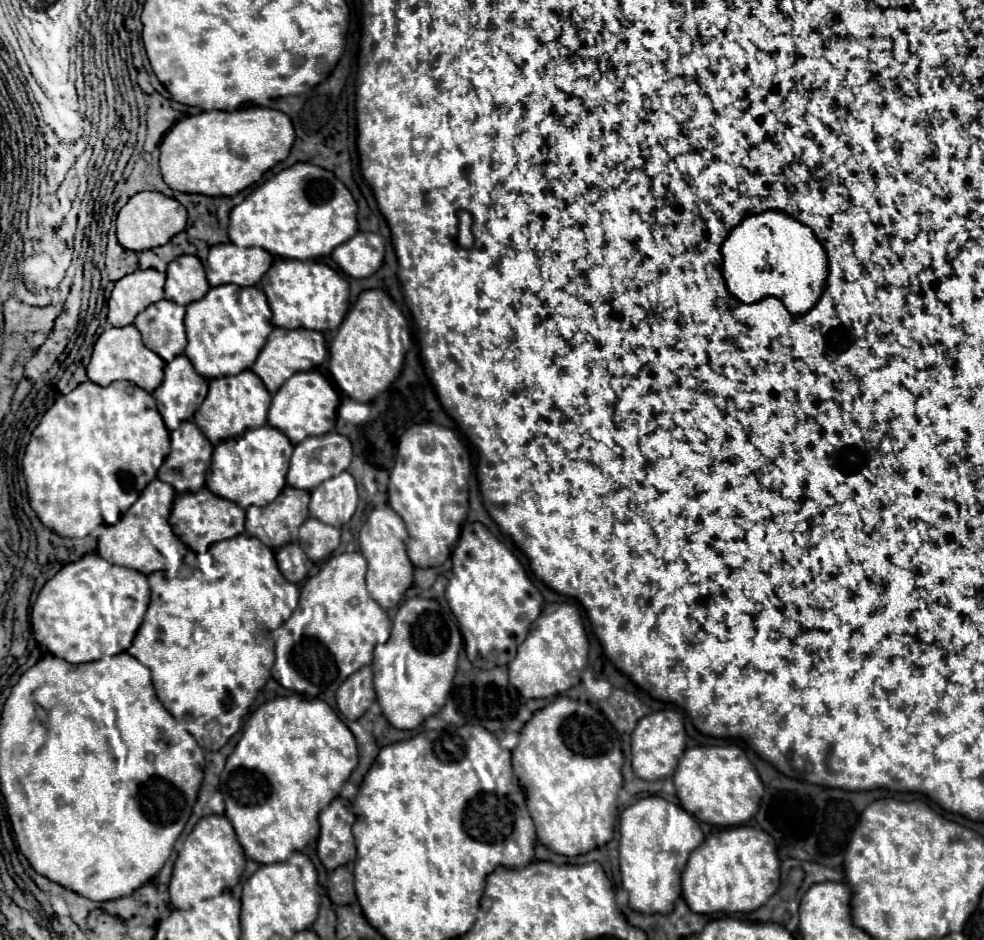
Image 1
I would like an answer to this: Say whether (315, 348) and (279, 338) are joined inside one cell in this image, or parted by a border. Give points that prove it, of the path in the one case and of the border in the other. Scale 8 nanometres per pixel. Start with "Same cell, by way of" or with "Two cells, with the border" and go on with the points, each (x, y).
Same cell, by way of (304, 343)

